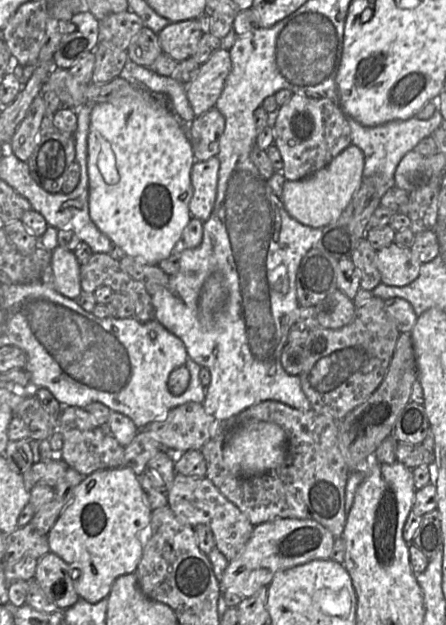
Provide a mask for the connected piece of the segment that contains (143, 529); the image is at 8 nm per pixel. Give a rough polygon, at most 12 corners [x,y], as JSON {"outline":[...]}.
{"outline":[[131,468],[84,477],[47,535],[79,598],[136,572],[152,510]]}

